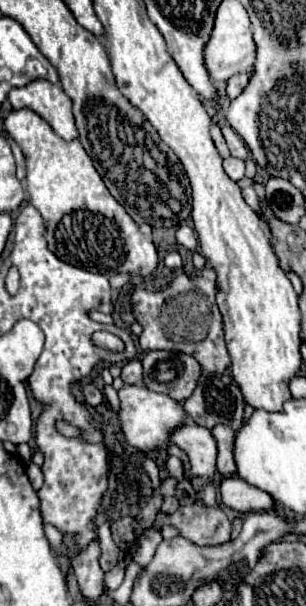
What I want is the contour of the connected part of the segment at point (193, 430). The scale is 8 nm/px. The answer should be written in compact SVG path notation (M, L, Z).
M187 422L173 432L171 440L189 456L191 476L197 476L205 482L215 476L217 442L207 428L197 426L195 422Z

